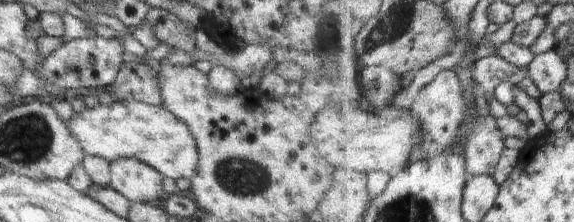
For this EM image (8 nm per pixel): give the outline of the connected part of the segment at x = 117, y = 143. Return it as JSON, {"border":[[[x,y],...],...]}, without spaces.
{"border":[[[115,101],[110,106],[99,104],[92,109],[85,108],[80,113],[75,112],[67,127],[85,154],[100,157],[109,164],[114,159],[134,157],[155,168],[164,178],[191,180],[196,174],[199,161],[196,141],[186,124],[164,107],[149,105],[142,101]]]}

